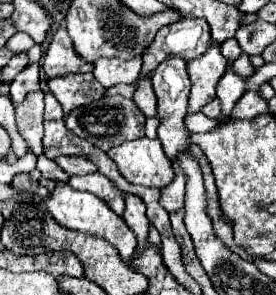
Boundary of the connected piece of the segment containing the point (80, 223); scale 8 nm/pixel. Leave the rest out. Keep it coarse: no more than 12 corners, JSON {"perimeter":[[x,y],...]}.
{"perimeter":[[57,182],[45,206],[69,230],[101,236],[129,262],[137,238],[103,200]]}

